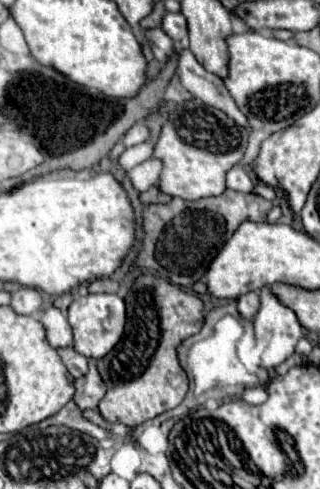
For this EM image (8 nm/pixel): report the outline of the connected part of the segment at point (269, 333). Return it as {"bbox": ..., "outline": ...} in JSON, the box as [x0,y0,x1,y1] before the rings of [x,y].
{"bbox":[253,288,303,370],"outline":[[[269,288],[261,290],[261,308],[253,320],[255,338],[265,342],[265,350],[261,354],[261,366],[271,370],[285,362],[293,352],[295,344],[303,336],[303,328],[287,306],[283,306]]]}

